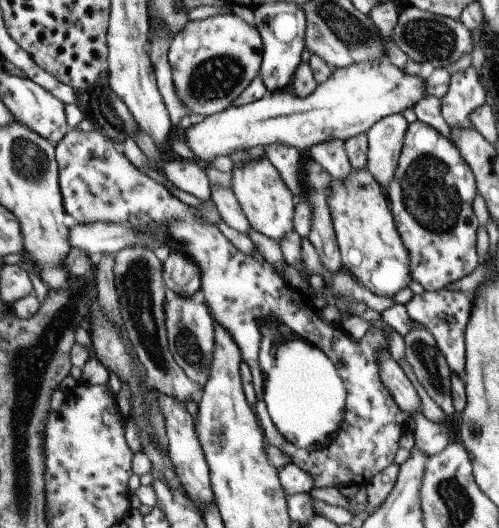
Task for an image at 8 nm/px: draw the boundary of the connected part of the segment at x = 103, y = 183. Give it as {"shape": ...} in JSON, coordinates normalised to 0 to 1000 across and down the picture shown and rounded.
{"shape":[[[140,242],[126,261],[108,277],[108,301],[116,314],[116,350],[124,375],[124,388],[132,405],[144,409],[156,422],[222,422],[232,426],[255,426],[273,438],[307,438],[317,430],[325,430],[337,438],[337,455],[333,466],[347,475],[357,472],[369,479],[381,494],[387,494],[401,515],[401,549],[407,557],[407,576],[415,581],[417,593],[431,612],[443,616],[463,638],[463,644],[479,657],[485,684],[499,695],[505,733],[511,744],[511,761],[507,769],[509,786],[517,795],[519,811],[523,811],[531,841],[547,841],[563,856],[569,856],[583,867],[583,877],[597,883],[599,888],[619,896],[629,909],[627,922],[671,922],[675,926],[699,920],[733,920],[747,900],[768,890],[786,877],[790,860],[796,856],[796,835],[812,818],[812,799],[820,792],[786,756],[778,739],[764,727],[758,710],[758,693],[754,688],[754,670],[760,665],[776,665],[776,646],[768,638],[768,629],[754,619],[743,619],[735,629],[719,638],[719,644],[705,646],[681,621],[677,614],[657,612],[645,604],[635,589],[617,578],[613,566],[593,566],[585,563],[587,547],[573,540],[563,523],[553,517],[551,509],[519,481],[507,475],[503,481],[487,481],[479,477],[443,438],[425,424],[413,422],[393,400],[391,392],[371,388],[351,371],[327,354],[323,348],[303,341],[295,328],[283,320],[269,316],[251,295],[242,292],[236,277],[222,269],[214,259],[206,259],[198,248],[184,244],[182,248],[160,248],[152,242]]]}

